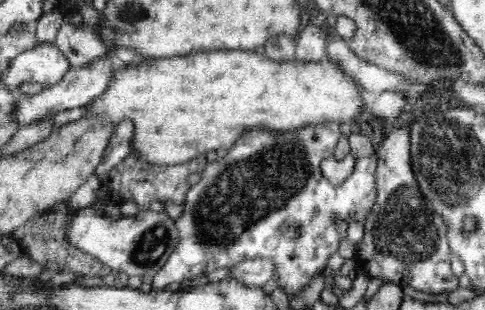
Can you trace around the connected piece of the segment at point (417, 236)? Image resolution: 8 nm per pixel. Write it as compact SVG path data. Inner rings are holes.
M394 129L378 144L376 182L378 194L376 206L372 214L364 221L364 238L357 244L355 271L363 272L365 277L380 278L384 283L392 282L398 285L407 284L420 292L428 294L450 293L459 285L459 278L451 270L451 256L447 240L447 227L443 219L433 211L430 203L419 189L418 181L412 173L410 165L410 145L408 144L408 129Z

